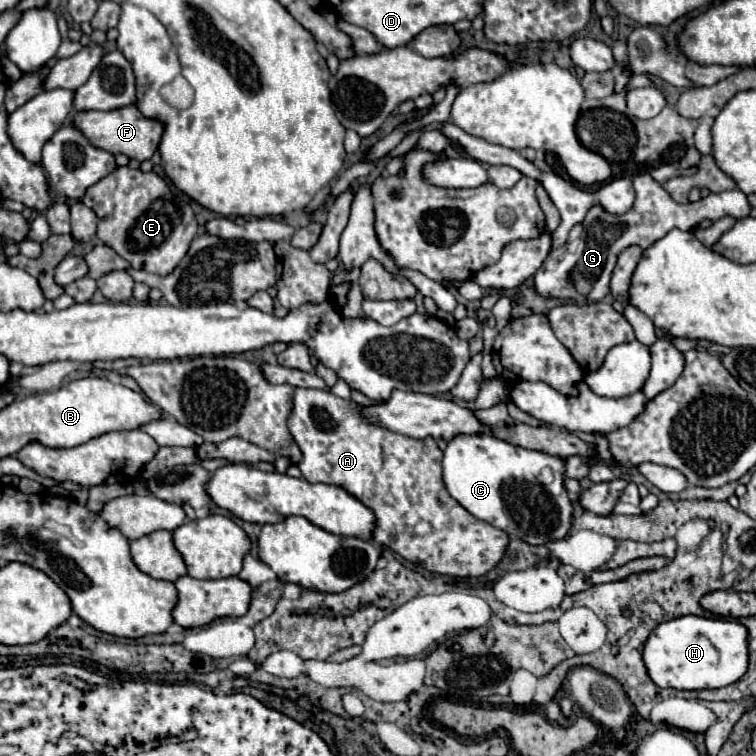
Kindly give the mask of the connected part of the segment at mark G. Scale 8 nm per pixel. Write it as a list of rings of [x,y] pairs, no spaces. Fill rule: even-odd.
[[[641,173],[633,179],[637,199],[631,211],[623,215],[609,215],[601,207],[593,207],[585,221],[575,225],[569,233],[569,241],[559,253],[555,255],[559,259],[557,265],[551,269],[541,267],[535,273],[535,291],[537,295],[545,299],[573,299],[577,303],[583,301],[601,301],[609,293],[609,279],[611,271],[617,263],[617,255],[629,247],[639,245],[647,249],[657,239],[665,237],[673,227],[689,231],[695,229],[703,219],[719,219],[719,217],[749,217],[751,205],[747,201],[747,195],[739,189],[723,191],[723,193],[709,193],[707,197],[695,201],[695,203],[677,203],[669,197],[669,193],[663,189],[659,181],[655,181],[651,175]],[[561,255],[561,257],[559,257]]]

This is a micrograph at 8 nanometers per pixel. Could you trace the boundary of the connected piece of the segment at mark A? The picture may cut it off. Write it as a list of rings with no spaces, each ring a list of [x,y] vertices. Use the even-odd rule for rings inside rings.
[[[297,389],[293,403],[295,407],[289,417],[289,431],[303,453],[303,461],[299,463],[303,477],[309,483],[339,485],[373,509],[377,517],[377,527],[373,533],[375,543],[393,549],[411,563],[421,563],[431,573],[461,579],[481,577],[503,559],[509,543],[507,533],[473,517],[447,493],[441,479],[443,451],[437,447],[433,437],[411,439],[379,425],[369,425],[363,421],[359,407],[353,401],[335,397],[325,389]]]

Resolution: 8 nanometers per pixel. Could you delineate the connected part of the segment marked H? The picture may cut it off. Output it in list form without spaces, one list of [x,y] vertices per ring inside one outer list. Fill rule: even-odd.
[[[685,615],[657,625],[643,651],[649,677],[659,687],[719,689],[743,677],[749,665],[749,633],[737,621]]]

